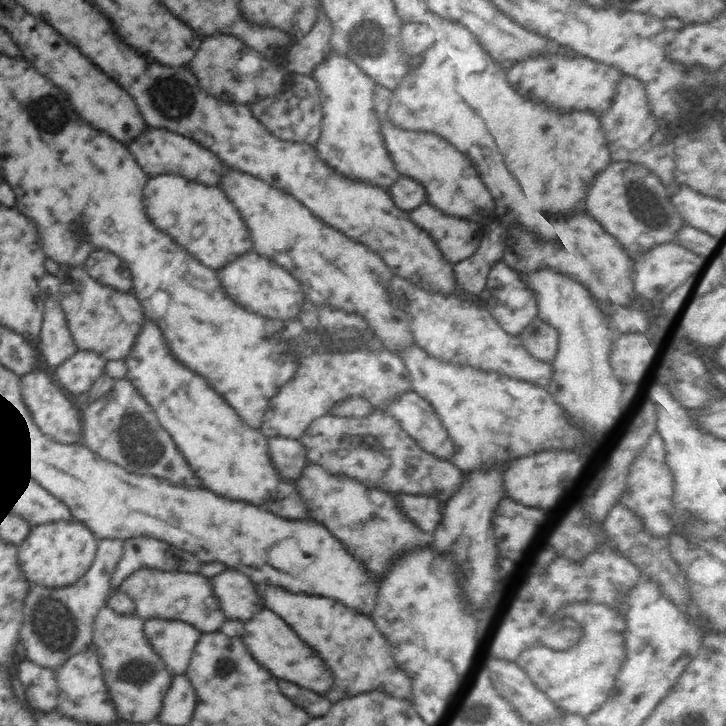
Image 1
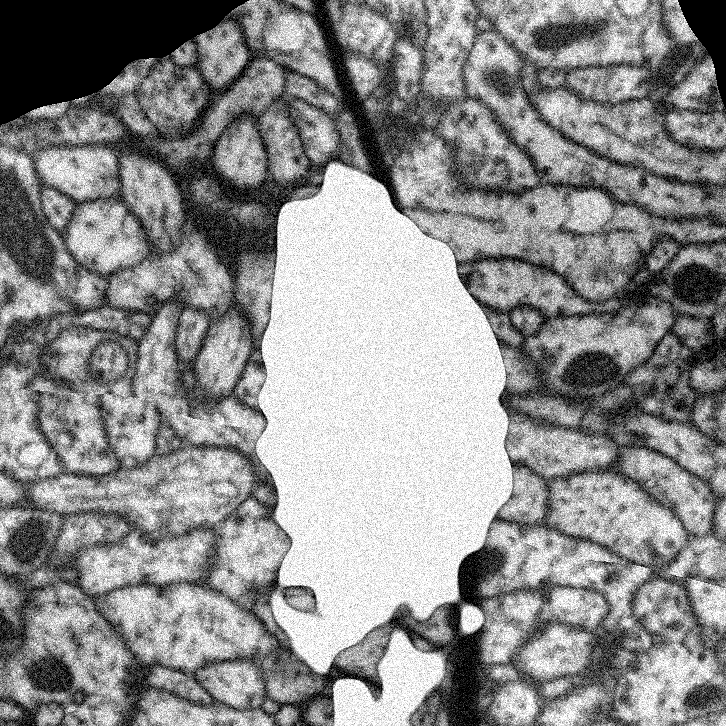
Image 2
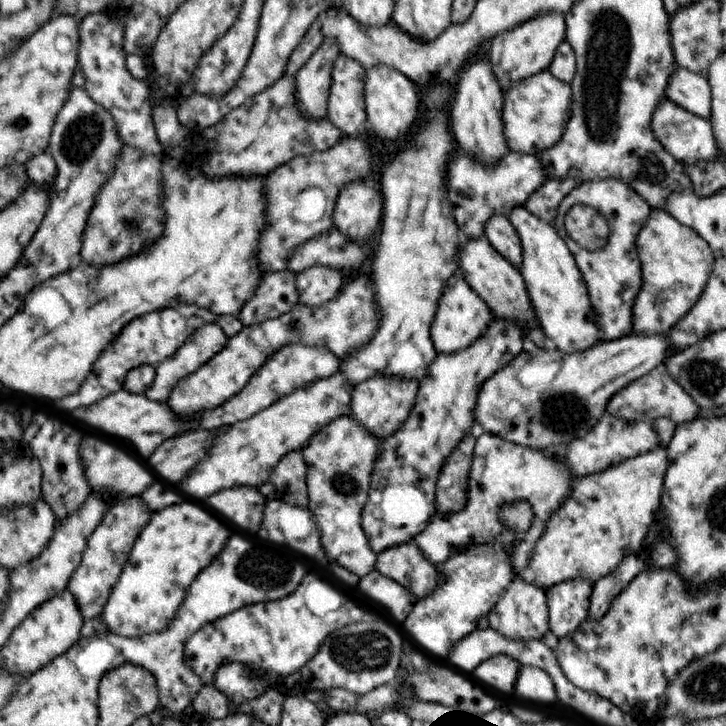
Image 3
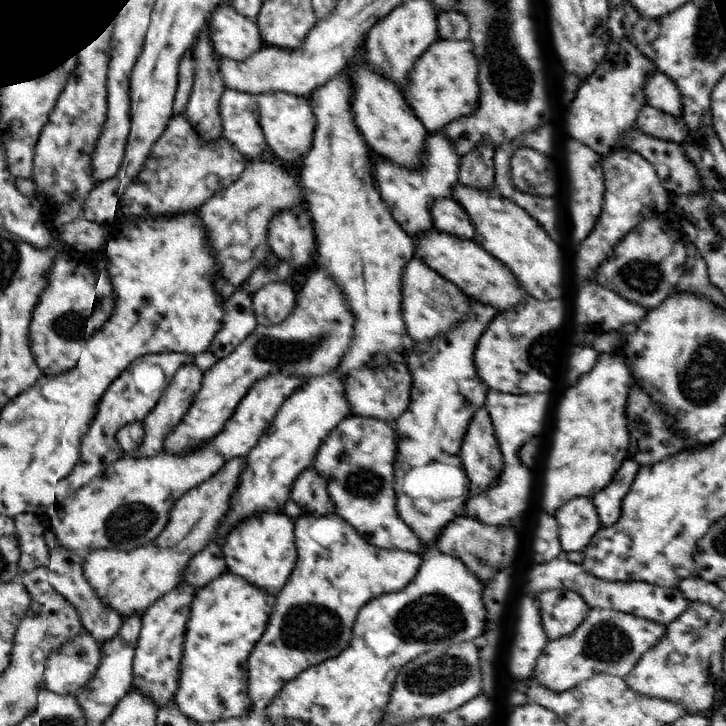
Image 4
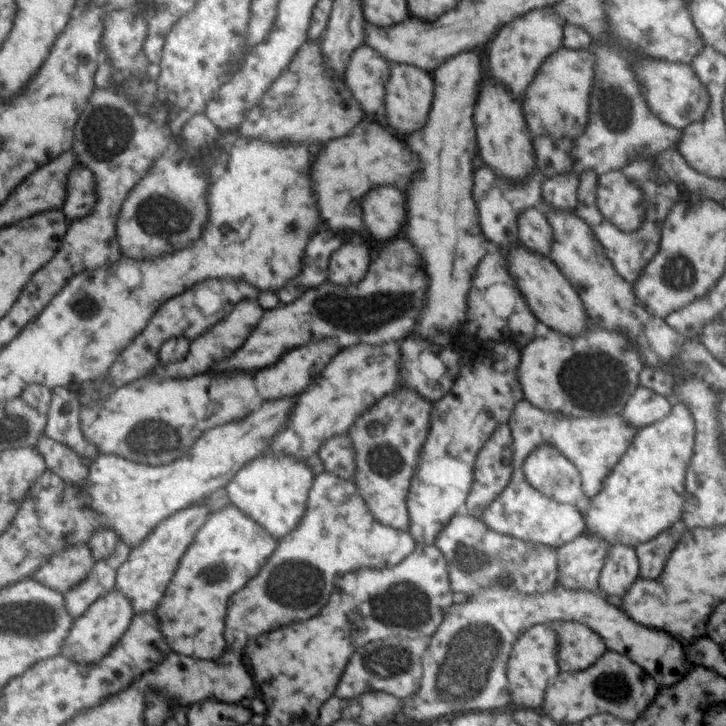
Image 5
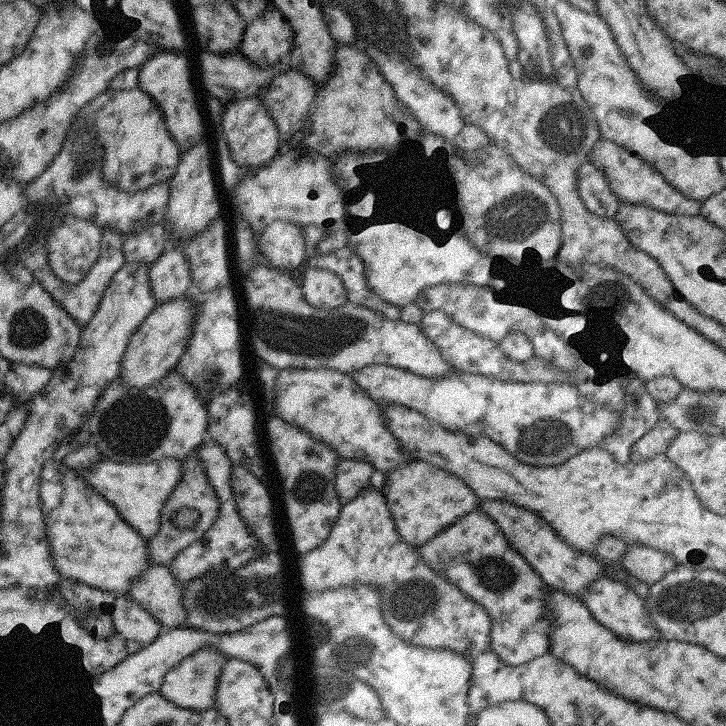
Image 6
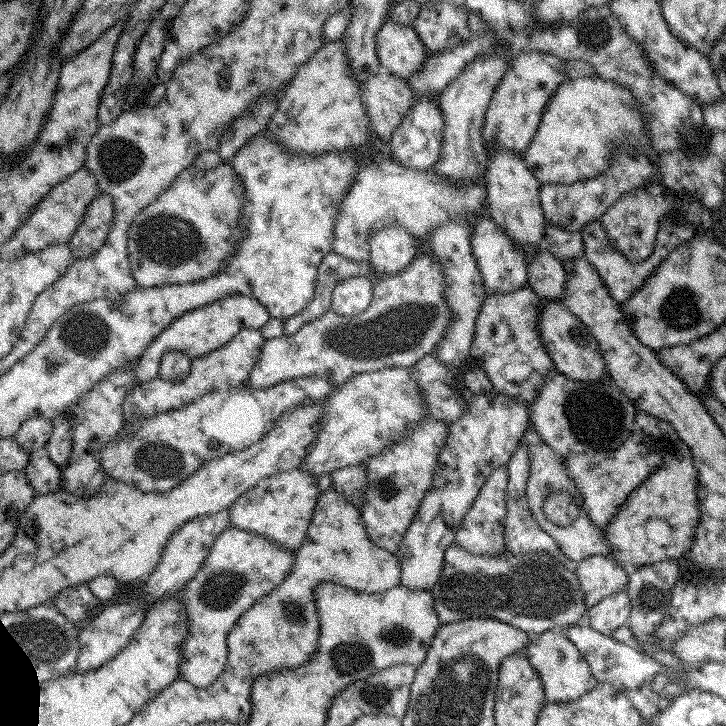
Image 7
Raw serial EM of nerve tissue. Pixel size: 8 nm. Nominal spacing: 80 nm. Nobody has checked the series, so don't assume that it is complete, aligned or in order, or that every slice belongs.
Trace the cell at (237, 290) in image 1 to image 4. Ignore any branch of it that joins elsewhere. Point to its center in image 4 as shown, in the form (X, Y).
(262, 548)

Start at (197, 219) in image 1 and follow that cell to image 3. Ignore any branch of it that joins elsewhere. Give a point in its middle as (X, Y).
(178, 545)

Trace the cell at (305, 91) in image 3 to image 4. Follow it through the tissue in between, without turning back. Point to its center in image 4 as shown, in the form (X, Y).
(204, 110)

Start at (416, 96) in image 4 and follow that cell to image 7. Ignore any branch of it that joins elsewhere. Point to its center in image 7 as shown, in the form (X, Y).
(589, 115)

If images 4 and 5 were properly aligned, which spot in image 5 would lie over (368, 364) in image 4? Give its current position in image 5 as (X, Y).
(419, 346)

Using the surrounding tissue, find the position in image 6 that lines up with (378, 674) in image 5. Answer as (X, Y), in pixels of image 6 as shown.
(333, 700)

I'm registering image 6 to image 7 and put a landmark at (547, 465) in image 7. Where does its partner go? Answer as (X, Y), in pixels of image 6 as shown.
(189, 471)

